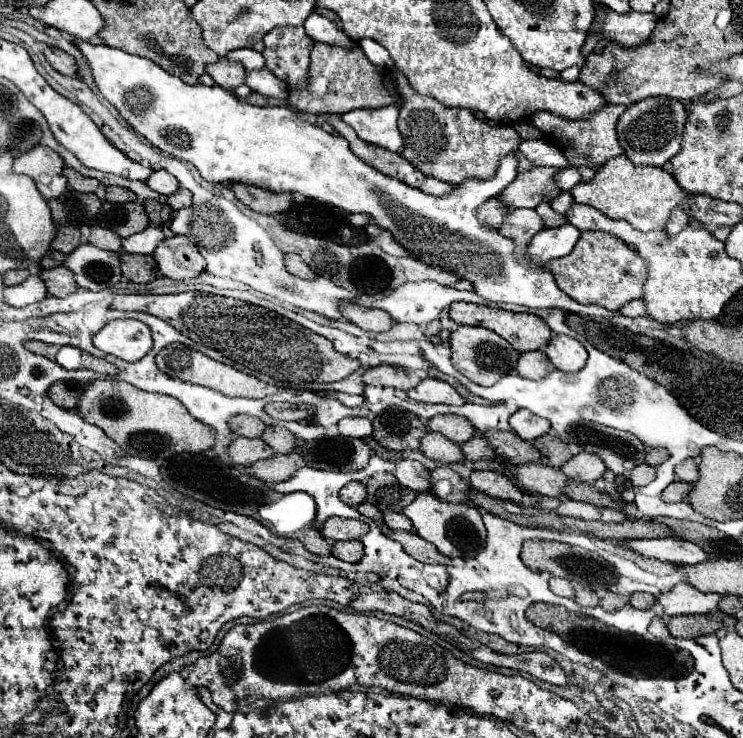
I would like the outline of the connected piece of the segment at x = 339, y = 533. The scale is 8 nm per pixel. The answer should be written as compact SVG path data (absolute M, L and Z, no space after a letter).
M327 518L321 526L321 536L327 540L359 540L367 534L369 526L361 520L347 520L347 518Z

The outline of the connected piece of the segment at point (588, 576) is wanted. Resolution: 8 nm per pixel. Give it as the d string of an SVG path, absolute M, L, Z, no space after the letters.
M527 540L523 544L523 550L521 550L521 560L527 568L535 570L535 572L549 572L551 576L561 576L561 578L567 578L567 580L581 580L583 586L589 586L591 590L601 590L601 588L609 588L615 580L615 574L611 572L611 568L607 566L607 562L589 552L589 550L583 550L579 546L569 546L569 544L561 544L561 542L547 542L547 540Z

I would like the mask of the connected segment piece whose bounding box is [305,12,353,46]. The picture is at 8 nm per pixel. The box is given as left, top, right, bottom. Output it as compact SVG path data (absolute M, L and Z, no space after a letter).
M313 12L305 20L305 30L315 42L325 42L325 44L339 44L339 46L351 46L353 40L343 34L343 30L337 30L333 22L329 22L325 16Z

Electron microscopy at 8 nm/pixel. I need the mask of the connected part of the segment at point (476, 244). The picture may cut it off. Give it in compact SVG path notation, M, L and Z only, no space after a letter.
M75 38L75 46L87 60L93 80L99 88L99 92L119 110L121 118L127 120L127 124L133 126L141 136L145 136L153 146L157 146L161 152L191 162L199 174L209 182L247 182L255 186L263 186L271 192L299 192L310 200L323 202L335 208L341 208L345 212L361 212L371 216L371 220L393 234L393 238L405 246L417 260L439 266L445 272L455 274L457 278L469 280L473 284L473 290L485 298L487 302L511 302L511 304L523 304L529 308L561 308L567 312L575 312L585 317L614 317L620 316L619 312L609 311L597 305L584 305L571 300L565 292L559 290L559 286L553 280L553 274L547 270L547 262L567 256L573 246L579 240L579 230L571 224L559 226L559 228L543 228L539 230L531 244L525 250L525 256L517 260L515 256L515 244L499 234L499 230L489 228L485 222L477 218L477 208L489 200L491 196L499 196L517 176L517 162L515 156L509 154L501 160L499 170L495 178L491 180L465 180L463 184L455 186L455 190L447 196L429 196L421 192L419 188L411 188L405 182L391 180L389 176L375 170L371 164L355 156L349 148L349 142L343 136L333 136L325 132L321 126L315 126L311 122L301 120L293 110L283 106L251 106L247 102L241 102L233 92L221 88L221 86L203 86L195 84L189 86L181 78L171 76L163 72L157 64L153 64L147 58L133 56L129 52L123 52L119 48L109 48L105 44L95 46L91 42Z

